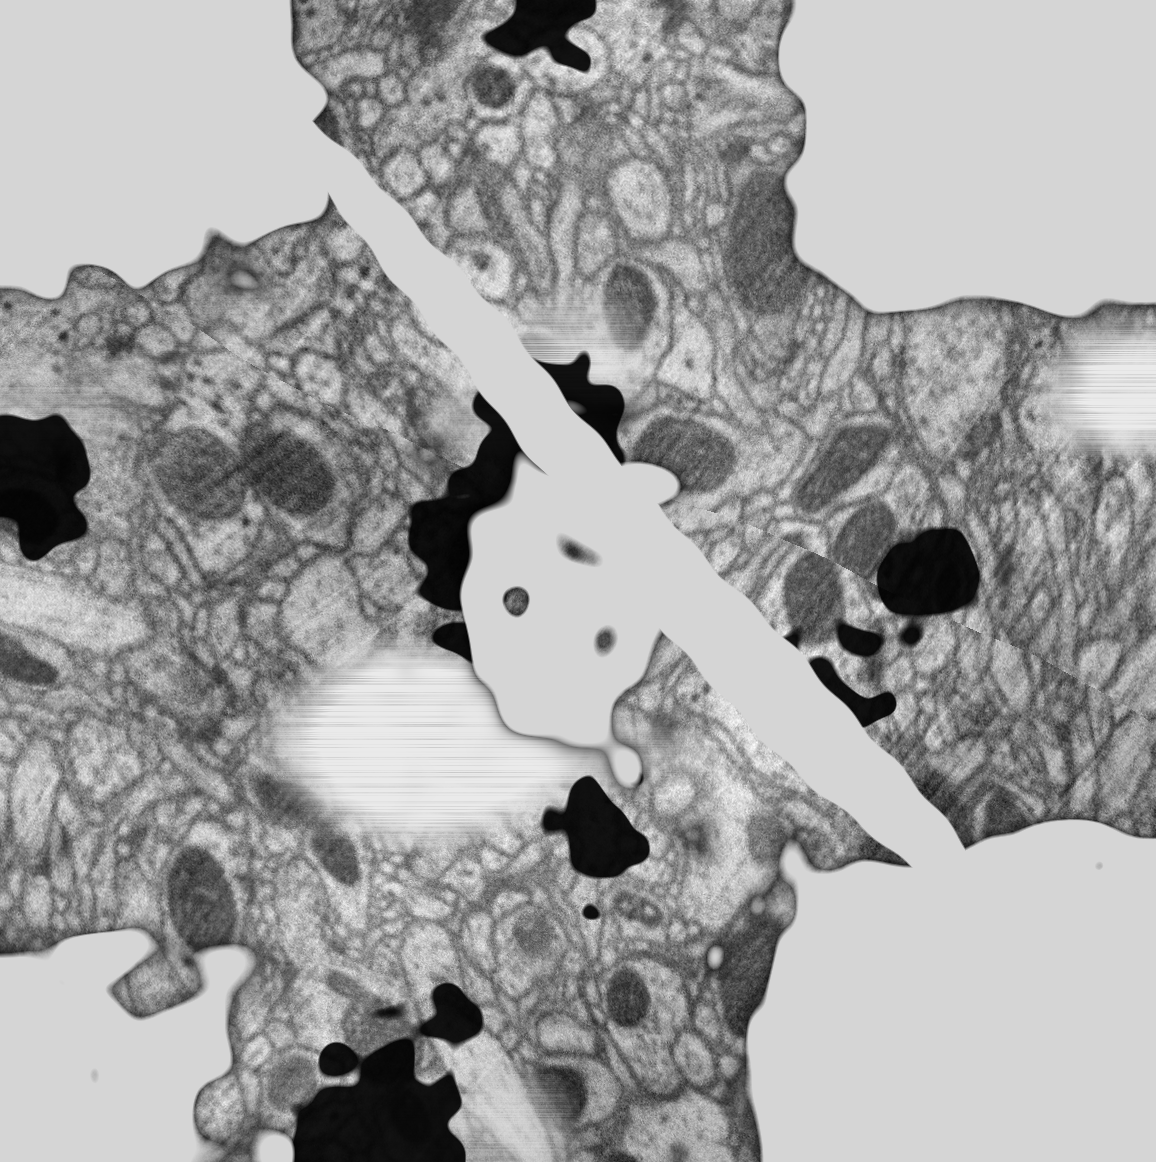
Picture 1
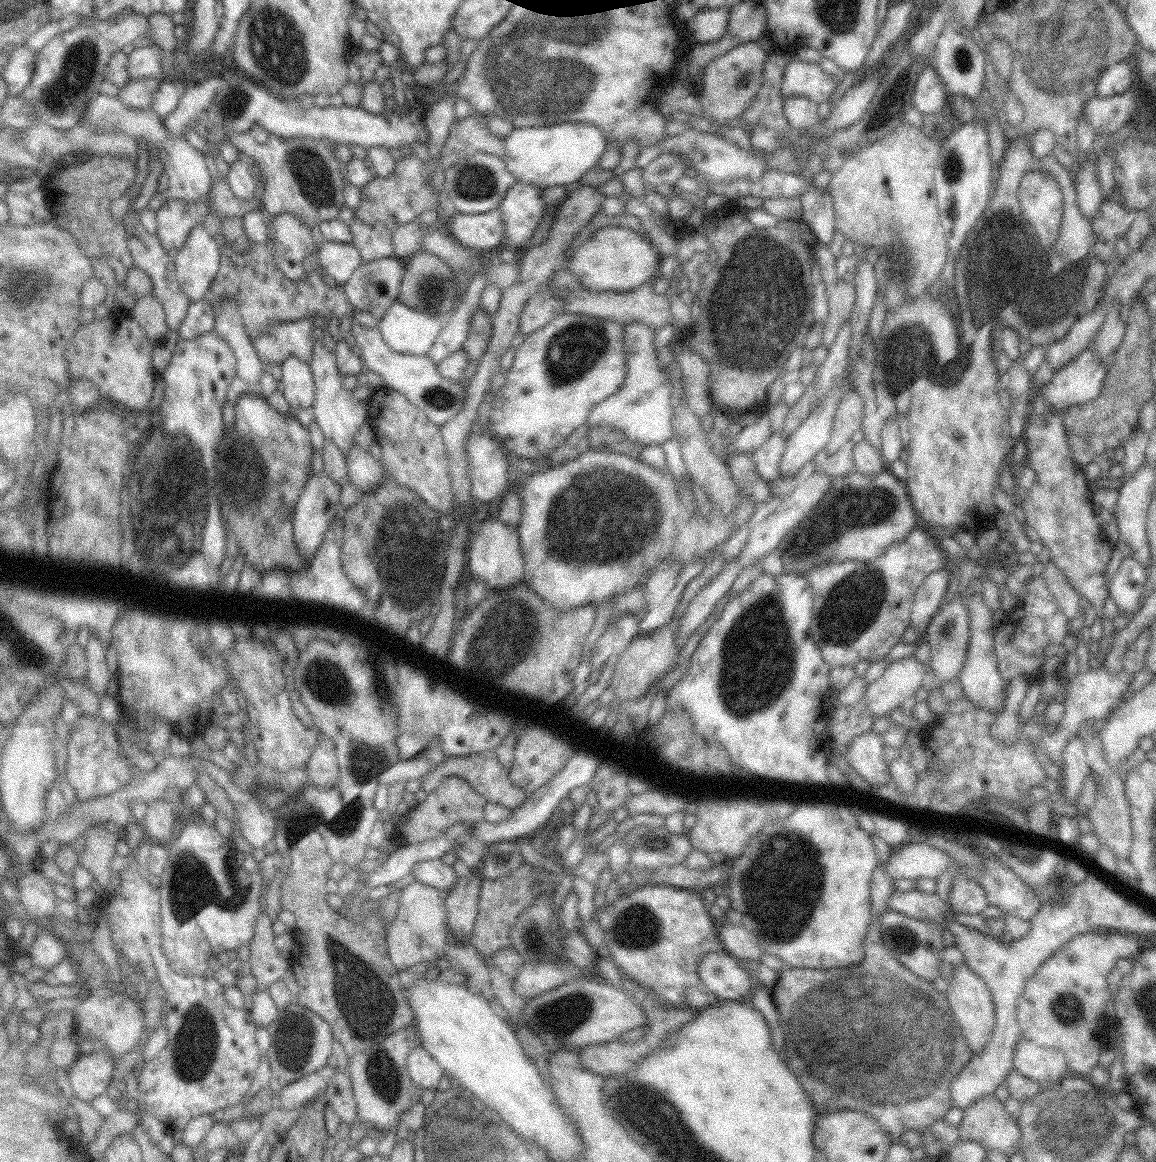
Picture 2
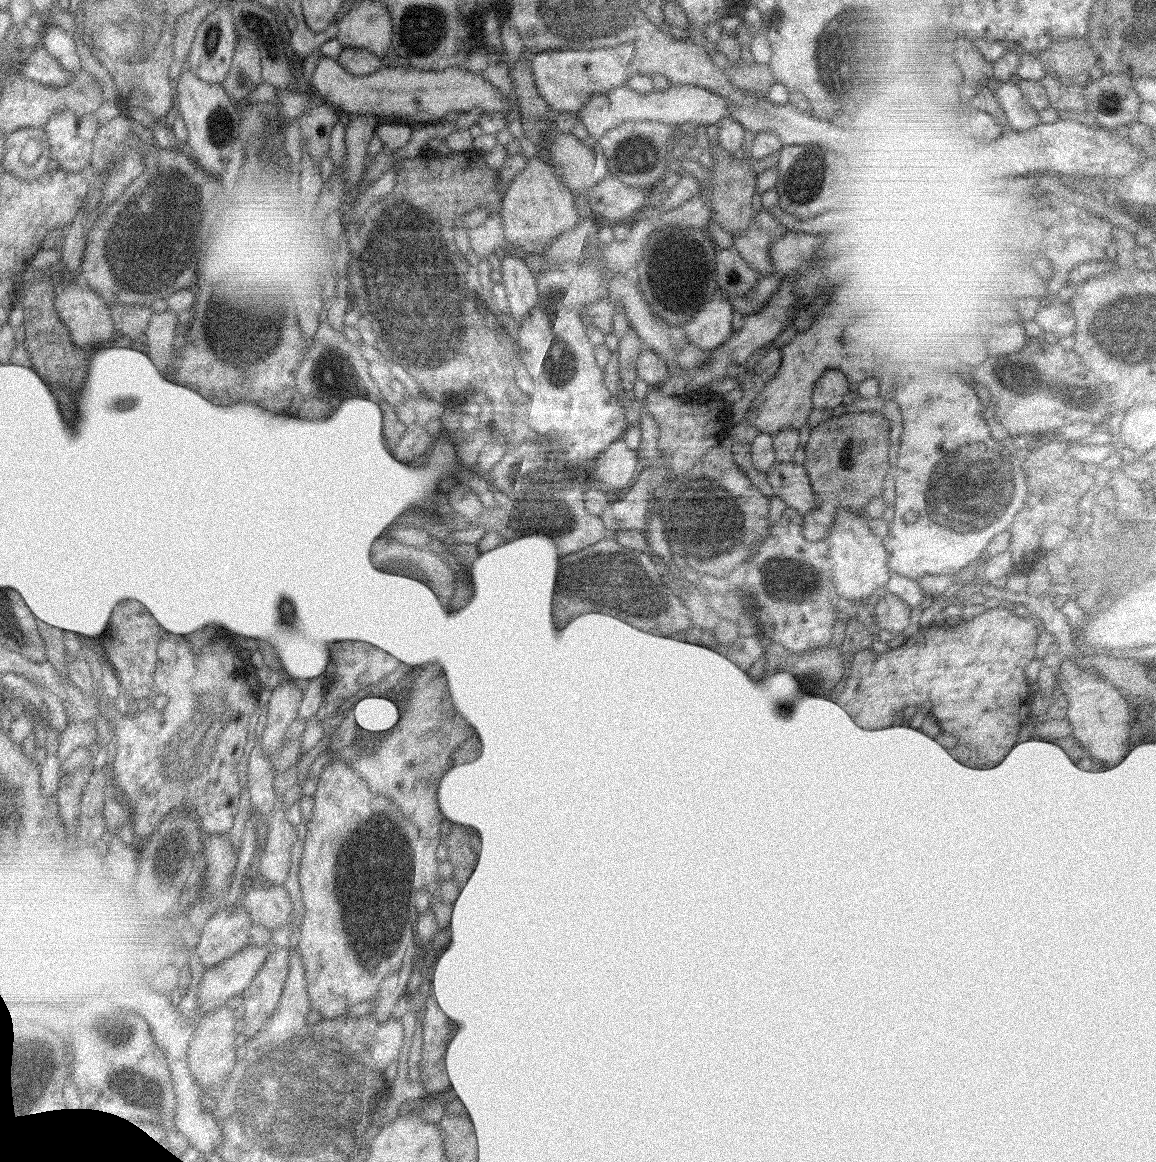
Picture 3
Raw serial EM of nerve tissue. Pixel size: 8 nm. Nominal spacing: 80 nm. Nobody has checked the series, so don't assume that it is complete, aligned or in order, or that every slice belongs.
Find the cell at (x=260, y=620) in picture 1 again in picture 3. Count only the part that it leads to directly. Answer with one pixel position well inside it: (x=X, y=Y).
(x=890, y=615)

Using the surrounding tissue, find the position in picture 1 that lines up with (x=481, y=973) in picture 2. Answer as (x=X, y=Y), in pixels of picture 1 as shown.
(x=503, y=1022)

